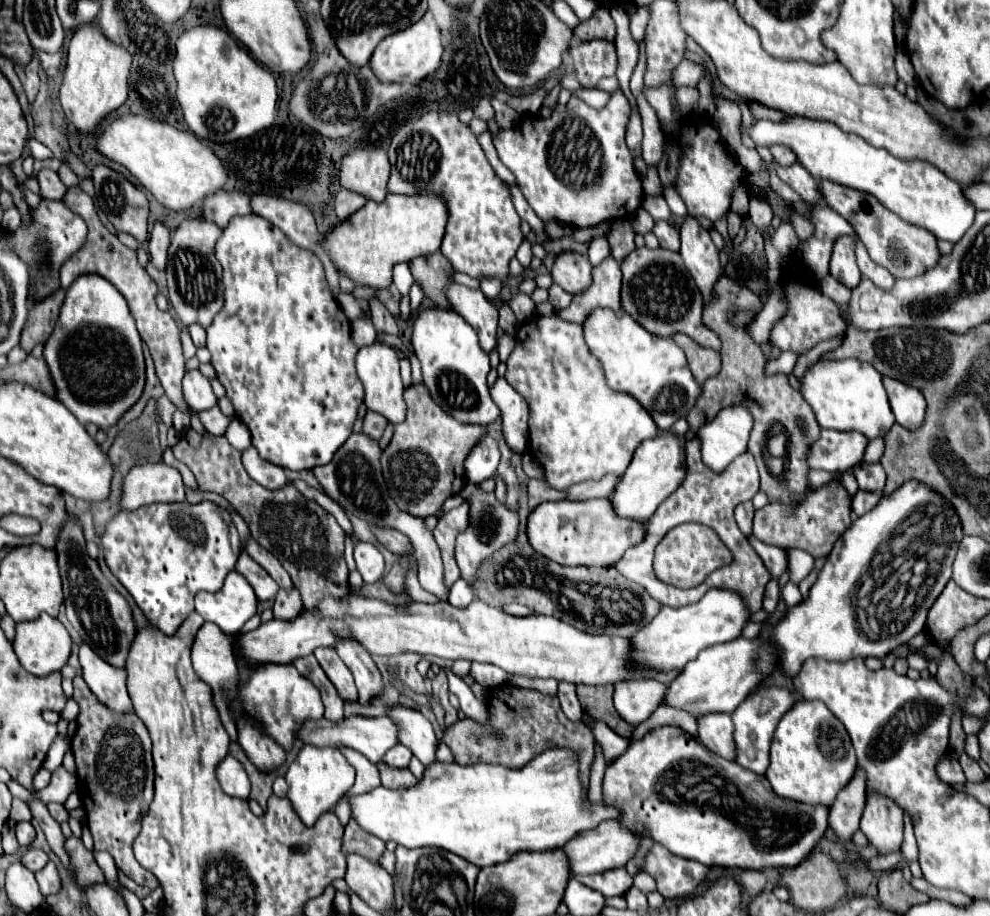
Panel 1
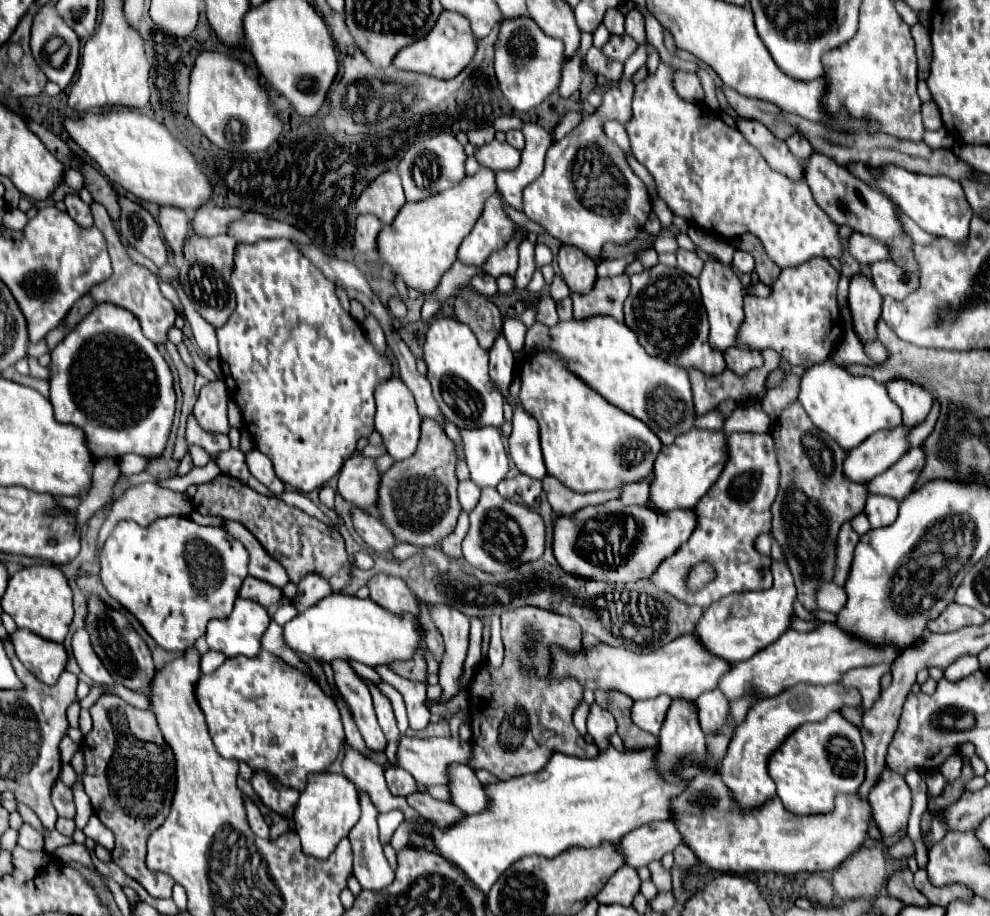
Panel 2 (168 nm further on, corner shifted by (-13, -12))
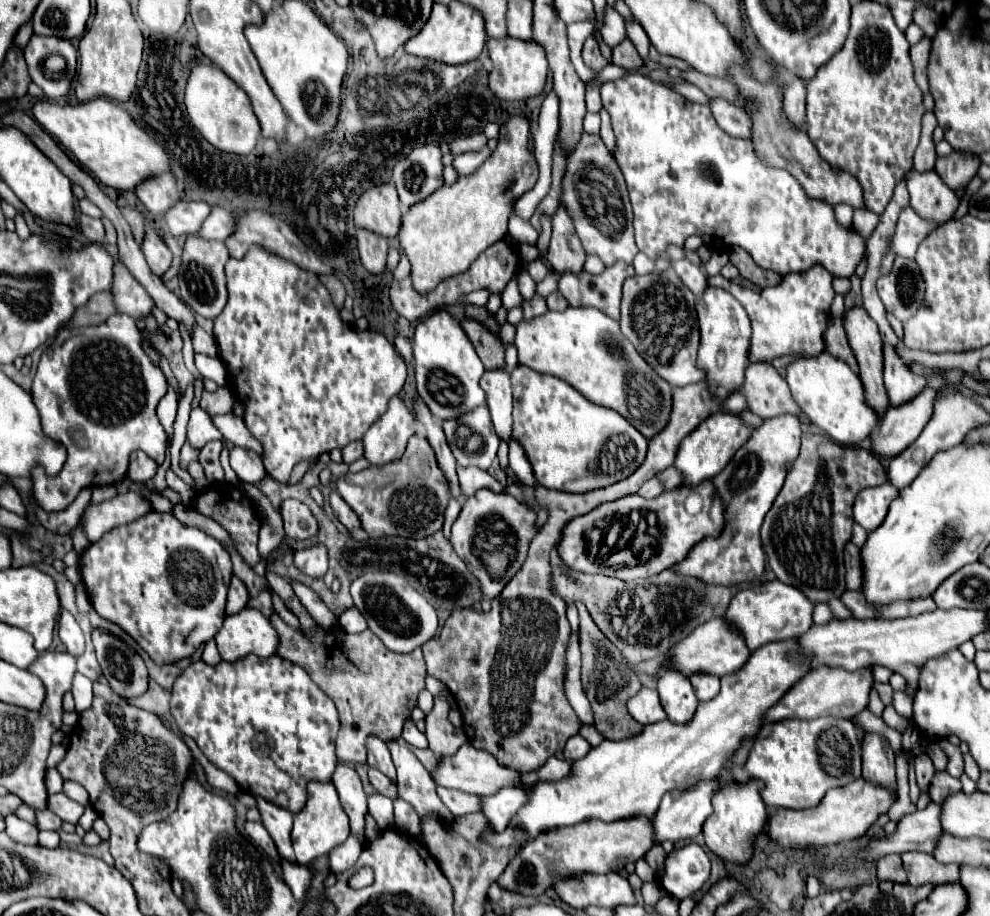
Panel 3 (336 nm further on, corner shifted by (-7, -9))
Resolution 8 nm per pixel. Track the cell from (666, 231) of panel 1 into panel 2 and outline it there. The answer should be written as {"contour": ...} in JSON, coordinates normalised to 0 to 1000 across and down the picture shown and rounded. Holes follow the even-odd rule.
{"contour":[[[687,272],[687,274],[685,274],[685,291],[687,291],[691,298],[695,298],[695,300],[705,302],[707,296],[709,296],[709,291],[711,291],[711,285],[703,278],[703,274]]]}

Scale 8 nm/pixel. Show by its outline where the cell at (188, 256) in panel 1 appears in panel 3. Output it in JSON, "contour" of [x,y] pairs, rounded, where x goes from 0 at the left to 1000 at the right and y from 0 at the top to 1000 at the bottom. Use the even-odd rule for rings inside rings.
{"contour":[[[190,258],[184,275],[184,290],[180,299],[182,308],[182,323],[184,328],[202,345],[206,347],[218,347],[226,334],[228,334],[228,303],[226,303],[226,290],[232,282],[230,271],[222,262],[206,262],[202,258]]]}

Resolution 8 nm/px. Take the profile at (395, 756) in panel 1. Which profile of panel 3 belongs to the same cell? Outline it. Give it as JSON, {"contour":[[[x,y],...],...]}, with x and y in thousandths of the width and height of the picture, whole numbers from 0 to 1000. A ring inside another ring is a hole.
{"contour":[[[374,838],[372,849],[374,849],[374,856],[380,860],[382,867],[388,867],[388,869],[392,869],[396,873],[402,871],[402,856],[398,852],[394,852],[390,845],[386,845],[380,838]]]}

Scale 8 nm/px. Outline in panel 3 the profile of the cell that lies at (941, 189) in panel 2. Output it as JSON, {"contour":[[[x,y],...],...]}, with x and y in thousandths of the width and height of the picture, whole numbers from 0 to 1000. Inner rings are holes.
{"contour":[[[919,186],[915,188],[913,197],[919,210],[919,227],[923,227],[929,238],[945,245],[956,245],[962,240],[970,218],[966,210],[952,199],[945,186]]]}

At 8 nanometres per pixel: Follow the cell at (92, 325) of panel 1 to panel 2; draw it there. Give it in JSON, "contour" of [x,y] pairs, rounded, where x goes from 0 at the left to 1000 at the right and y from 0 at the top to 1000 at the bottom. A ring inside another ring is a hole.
{"contour":[[[113,331],[97,333],[95,340],[85,346],[63,374],[57,377],[51,390],[51,440],[55,444],[55,455],[61,462],[71,462],[85,471],[95,501],[109,499],[119,503],[125,495],[145,499],[162,499],[166,495],[176,457],[176,414],[164,385],[145,368],[139,348],[131,340],[125,340]]]}

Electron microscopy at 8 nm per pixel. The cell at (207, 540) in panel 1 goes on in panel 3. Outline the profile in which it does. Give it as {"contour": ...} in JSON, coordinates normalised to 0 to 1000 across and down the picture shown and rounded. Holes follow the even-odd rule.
{"contour":[[[149,559],[143,568],[117,574],[99,592],[91,594],[91,598],[81,607],[81,624],[91,657],[99,670],[121,681],[158,725],[172,725],[198,712],[200,705],[216,697],[216,690],[224,683],[230,640],[226,638],[218,614],[220,600],[224,600],[222,592],[200,576],[186,574],[176,561]]]}

